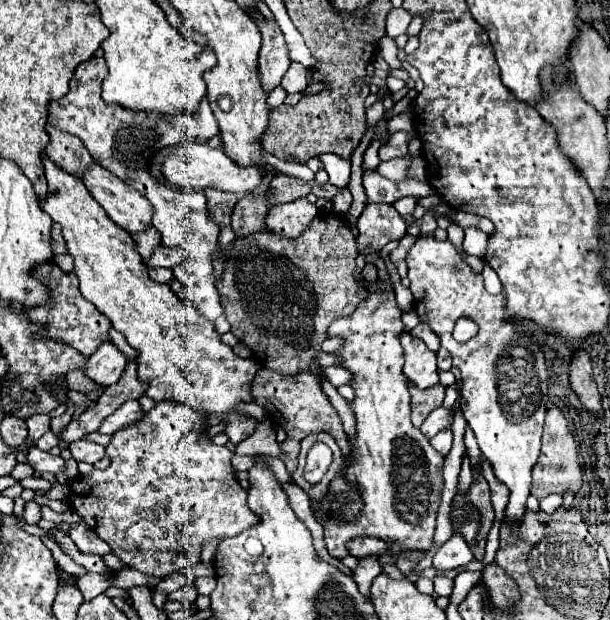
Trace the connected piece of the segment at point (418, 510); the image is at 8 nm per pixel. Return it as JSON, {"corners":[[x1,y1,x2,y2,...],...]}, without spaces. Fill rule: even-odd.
{"corners":[[380,280,376,284,384,290,382,294,368,292,368,298,358,306,356,314,340,318,332,322,332,326,328,328,328,336,342,336,346,340,344,348,336,354,344,358,342,366,354,374,350,386,356,392,356,398,350,402,350,406,356,414,358,434,356,442,350,440,352,462,346,468,342,468,342,452,330,434,308,434,300,442,302,448,298,454,298,468,292,474,294,482,310,496,314,508,318,508,318,502,326,492,328,482,340,470,360,490,364,500,364,514,360,514,356,522,332,522,324,518,324,514,316,514,316,520,326,530,328,552,338,560,348,556,346,544,360,536,374,536,408,550,428,550,434,540,436,514,442,498,444,456,440,456,430,446,428,438,424,438,420,430,414,428,410,422,410,394,406,386,408,380,402,374,404,356,402,346,398,342,398,336,404,330,404,324,400,320,402,312,396,306,392,288,388,288],[314,442,328,444,334,454,334,460,318,486,308,484,302,474,306,454]]}

